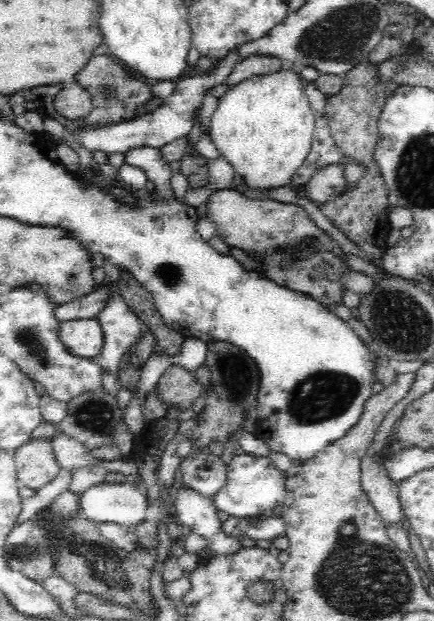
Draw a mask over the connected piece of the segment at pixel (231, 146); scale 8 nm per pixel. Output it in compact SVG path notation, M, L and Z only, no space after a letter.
M289 65L244 78L217 98L210 138L251 190L291 185L293 171L305 160L316 122L300 74Z

